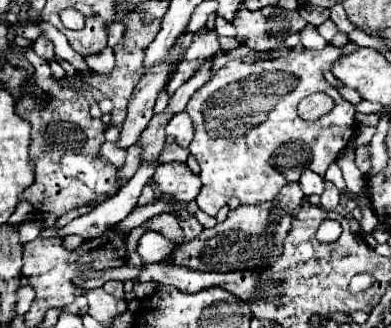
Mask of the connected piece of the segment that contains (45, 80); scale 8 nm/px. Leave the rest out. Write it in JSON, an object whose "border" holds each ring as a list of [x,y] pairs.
{"border":[[[32,46],[25,48],[24,55],[35,69],[35,75],[31,79],[43,93],[51,95],[51,103],[39,105],[31,97],[23,97],[17,101],[17,113],[33,127],[29,157],[35,163],[35,183],[21,193],[21,199],[31,201],[37,211],[55,213],[57,217],[61,217],[67,211],[97,197],[115,195],[117,169],[95,159],[101,143],[105,141],[105,123],[89,115],[89,103],[81,93],[71,87],[61,87],[53,79],[49,63],[36,55]]]}

